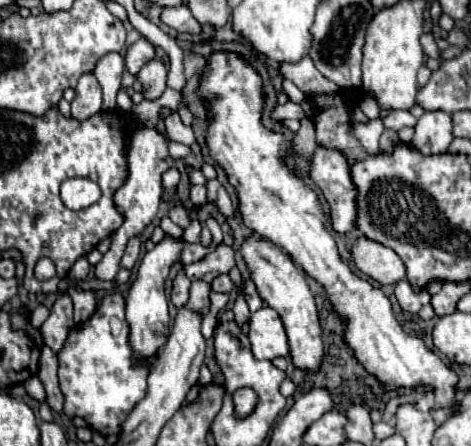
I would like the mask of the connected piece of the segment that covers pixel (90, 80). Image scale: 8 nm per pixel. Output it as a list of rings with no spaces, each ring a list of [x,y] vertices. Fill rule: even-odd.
[[[84,74],[76,86],[76,98],[72,100],[72,118],[88,120],[102,110],[102,88],[94,74]]]

